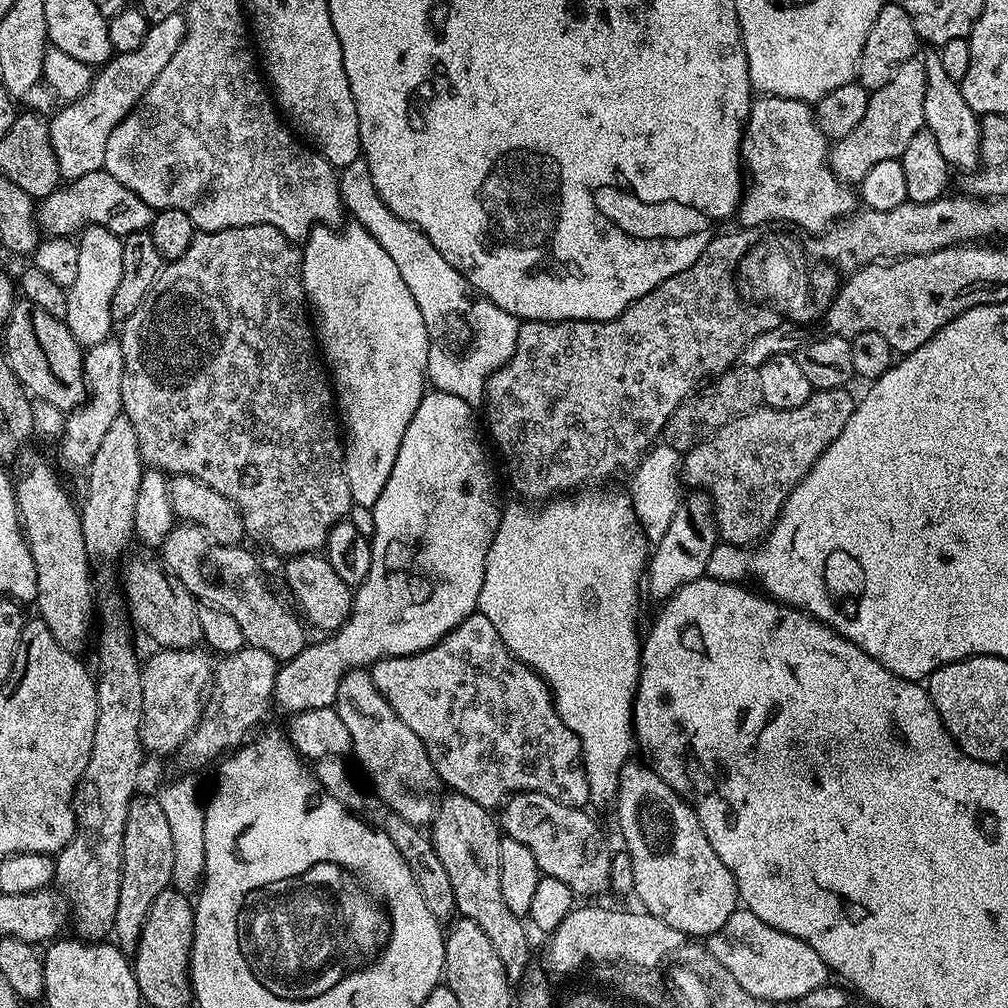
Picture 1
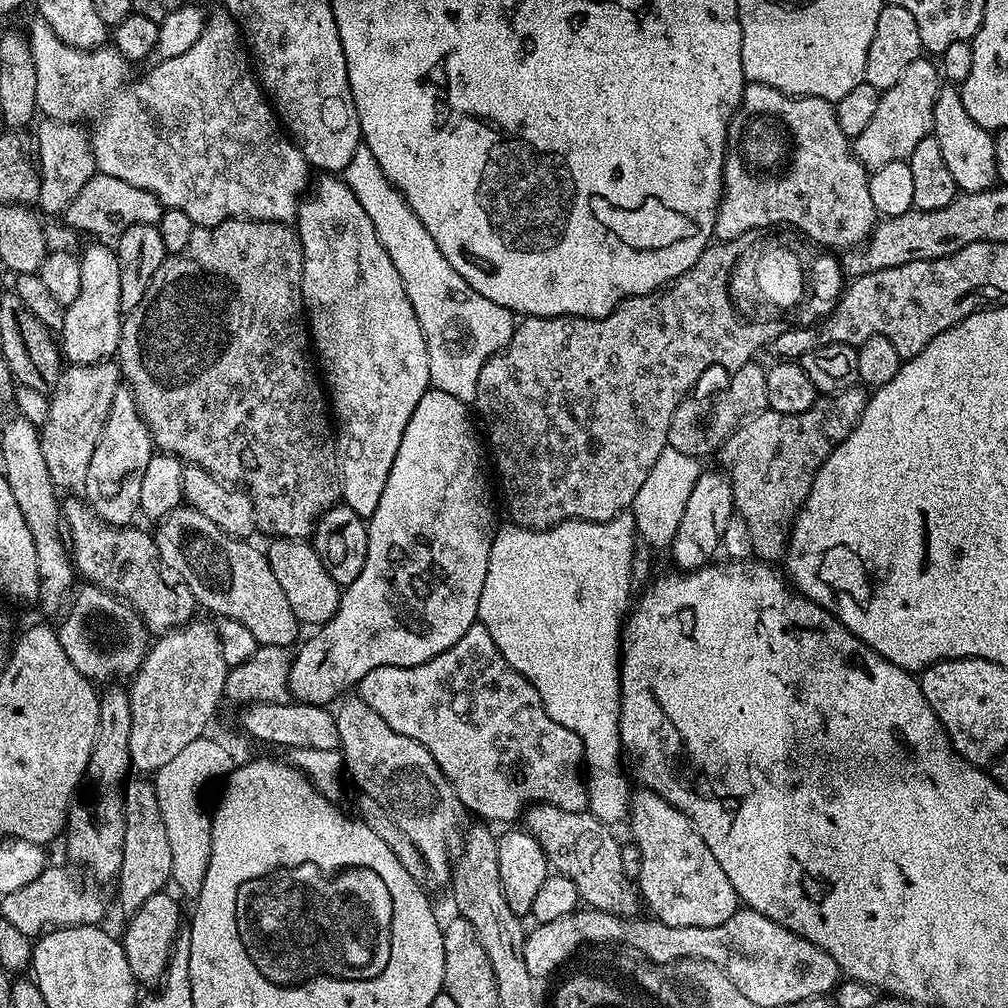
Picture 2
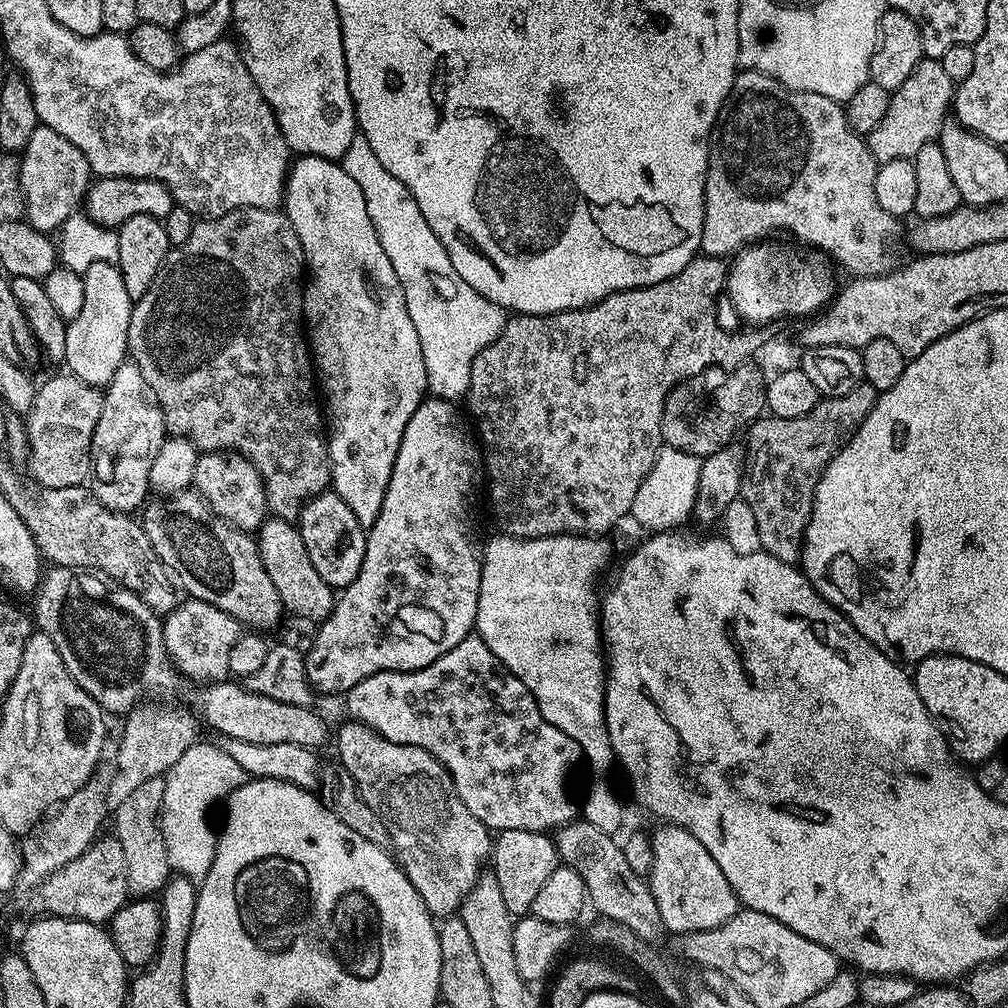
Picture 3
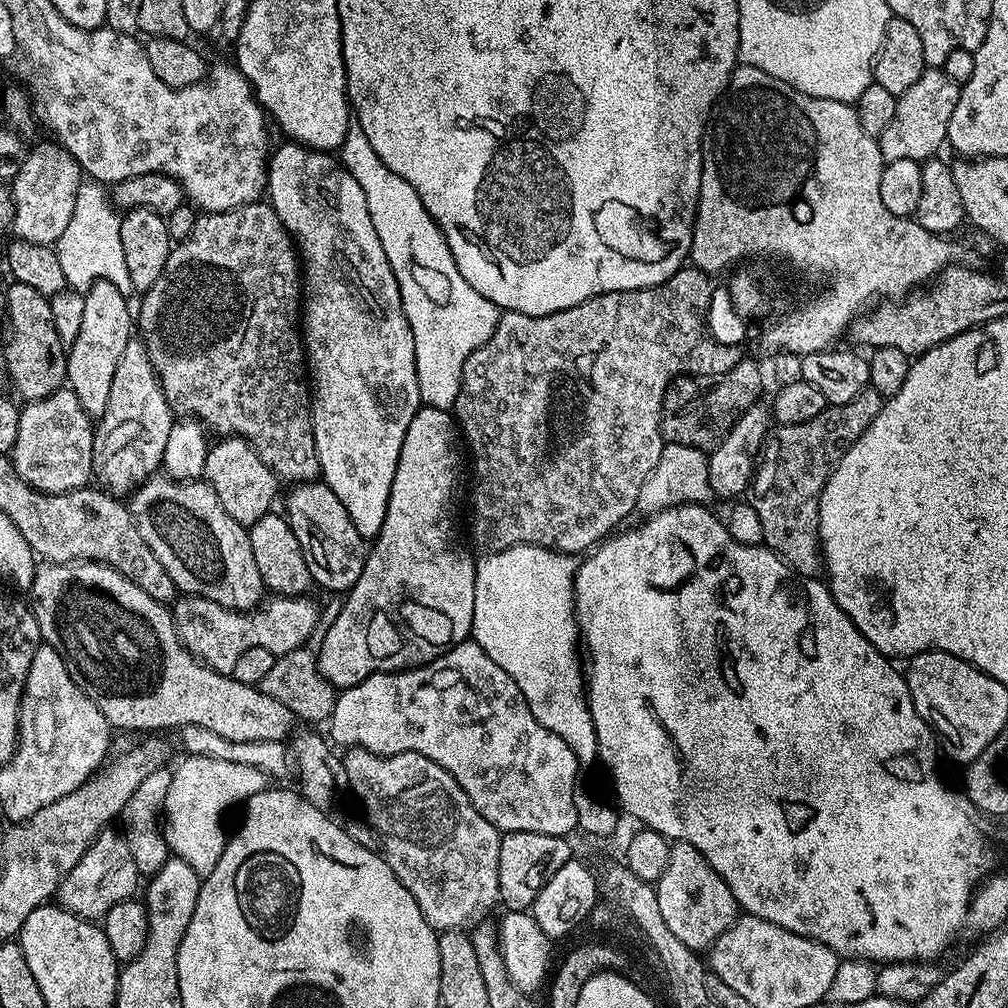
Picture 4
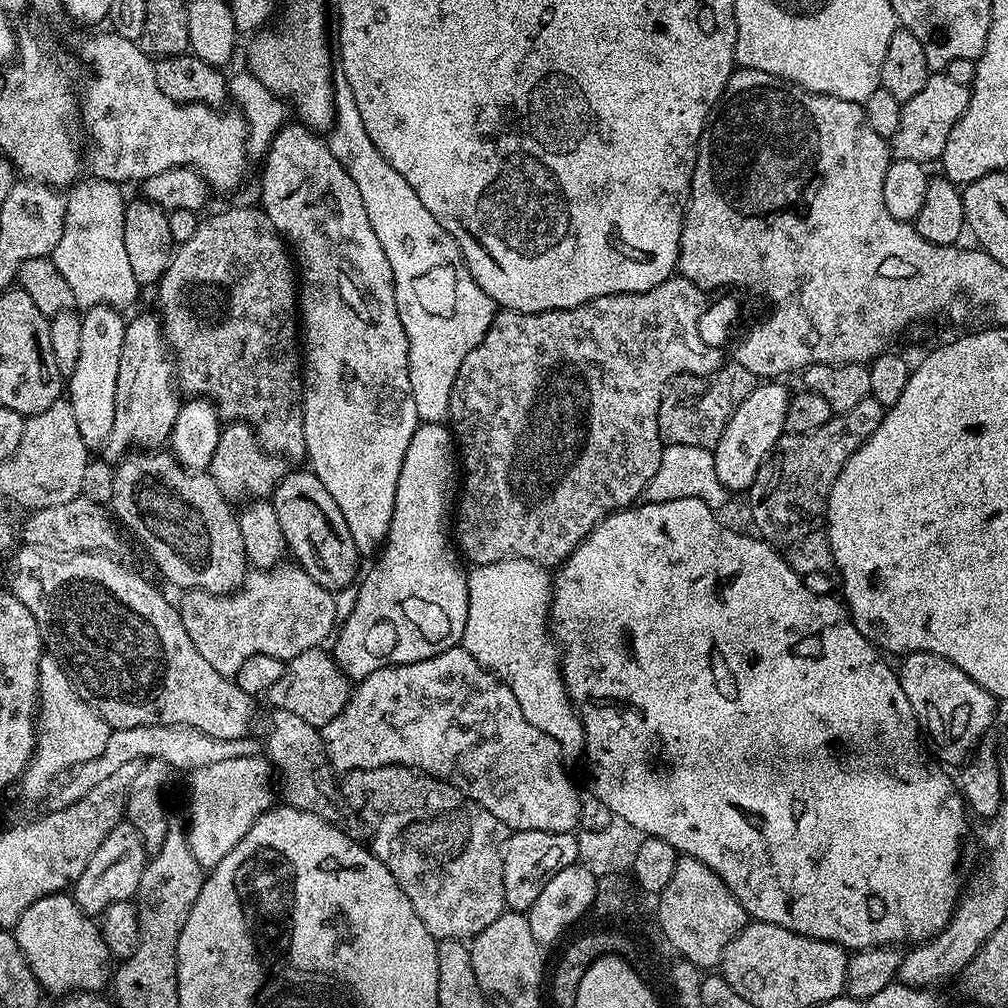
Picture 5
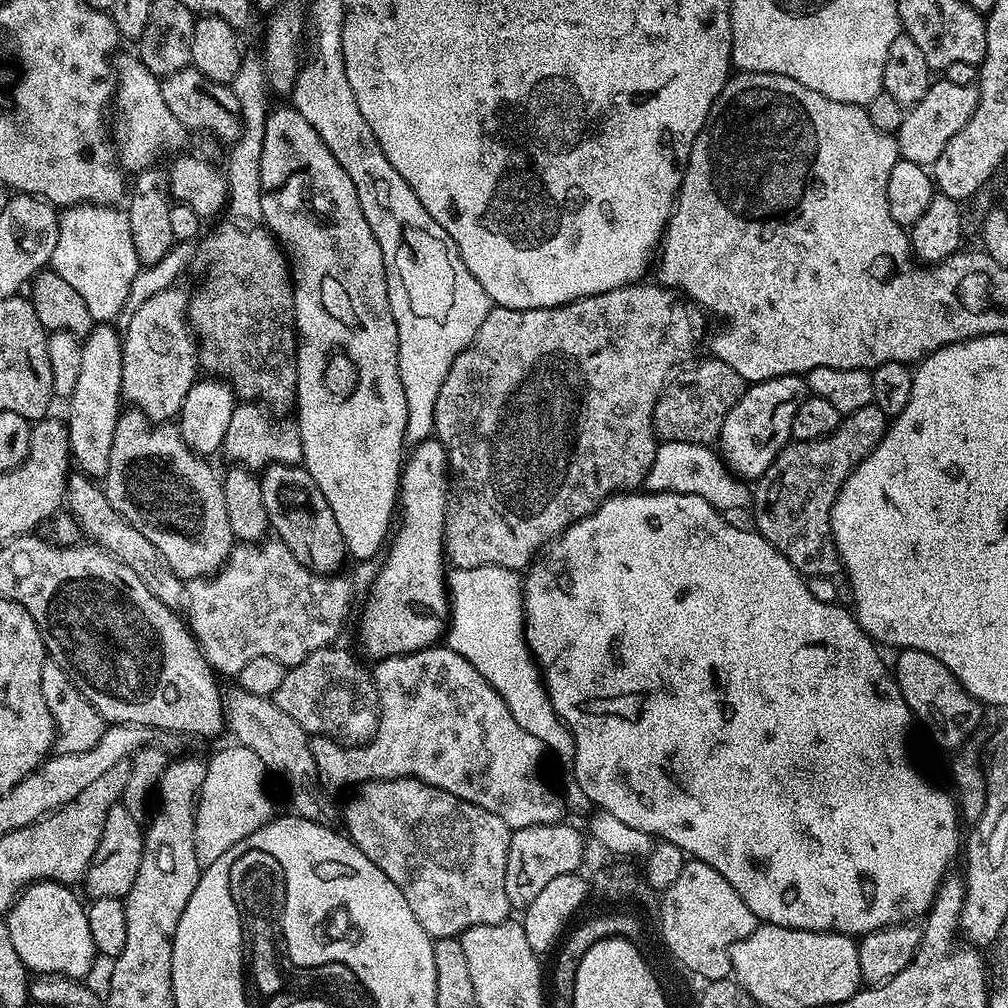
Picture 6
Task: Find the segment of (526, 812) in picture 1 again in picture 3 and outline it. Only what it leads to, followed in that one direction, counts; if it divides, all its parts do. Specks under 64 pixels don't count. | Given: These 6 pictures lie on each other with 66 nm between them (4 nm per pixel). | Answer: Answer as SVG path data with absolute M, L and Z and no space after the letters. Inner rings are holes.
M577 818L562 828L555 829L556 855L567 867L582 878L588 891L588 900L603 918L621 923L634 930L638 938L657 942L666 936L662 914L658 914L658 902L654 902L647 883L626 863L626 854L609 833L590 826L583 818Z

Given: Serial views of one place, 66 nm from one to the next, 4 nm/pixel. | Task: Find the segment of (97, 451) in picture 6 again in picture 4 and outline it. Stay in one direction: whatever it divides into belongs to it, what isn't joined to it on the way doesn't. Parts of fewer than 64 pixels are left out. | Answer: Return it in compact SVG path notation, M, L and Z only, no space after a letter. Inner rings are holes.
M98 280L83 293L86 310L82 314L82 326L78 338L67 349L67 387L80 399L89 416L99 418L106 410L106 398L110 398L110 382L114 382L114 369L122 350L134 336L134 312L128 309L129 297L107 280Z

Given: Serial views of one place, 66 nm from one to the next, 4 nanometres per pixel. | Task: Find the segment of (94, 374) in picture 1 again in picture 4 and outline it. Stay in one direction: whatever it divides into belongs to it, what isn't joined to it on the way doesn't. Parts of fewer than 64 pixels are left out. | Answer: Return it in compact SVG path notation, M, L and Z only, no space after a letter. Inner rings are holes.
M59 388L54 394L25 403L20 408L18 438L10 453L12 466L37 492L69 492L83 488L93 479L93 431L93 417L89 416L80 399L71 388Z

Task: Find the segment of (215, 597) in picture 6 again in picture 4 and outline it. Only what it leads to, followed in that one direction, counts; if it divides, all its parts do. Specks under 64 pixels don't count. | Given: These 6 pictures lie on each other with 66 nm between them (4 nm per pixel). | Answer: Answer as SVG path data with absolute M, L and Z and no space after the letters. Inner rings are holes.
M181 595L171 605L172 618L176 622L176 633L180 635L180 643L200 661L218 672L230 674L234 670L234 662L251 648L265 648L270 650L273 656L279 658L288 655L289 652L307 645L316 623L320 620L320 612L316 604L307 595L303 596L278 596L269 595L259 606L249 608L247 612L234 612L231 608L218 606L218 602L210 602L210 598L201 596Z

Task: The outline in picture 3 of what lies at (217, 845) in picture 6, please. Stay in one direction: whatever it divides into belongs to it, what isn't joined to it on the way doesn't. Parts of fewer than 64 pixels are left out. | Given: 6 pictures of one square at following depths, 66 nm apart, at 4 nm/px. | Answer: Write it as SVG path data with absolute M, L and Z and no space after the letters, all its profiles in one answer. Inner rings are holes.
M197 742L174 762L174 766L170 766L163 778L160 833L166 842L168 867L175 875L185 876L199 886L204 883L206 874L210 874L210 866L214 866L218 828L212 825L212 807L219 800L220 803L227 801L229 794L244 783L246 774L242 766L238 766L238 762L216 743Z

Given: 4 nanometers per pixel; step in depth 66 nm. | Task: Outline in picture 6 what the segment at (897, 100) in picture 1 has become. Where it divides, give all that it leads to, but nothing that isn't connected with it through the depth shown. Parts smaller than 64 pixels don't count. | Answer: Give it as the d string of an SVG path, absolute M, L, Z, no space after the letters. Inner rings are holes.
M937 79L929 86L926 98L905 111L902 126L894 133L896 144L900 148L900 159L925 166L933 164L938 154L946 150L946 142L950 142L950 138L954 138L954 134L958 134L958 130L962 130L962 126L970 122L974 106L978 106L976 84L957 86L949 80Z

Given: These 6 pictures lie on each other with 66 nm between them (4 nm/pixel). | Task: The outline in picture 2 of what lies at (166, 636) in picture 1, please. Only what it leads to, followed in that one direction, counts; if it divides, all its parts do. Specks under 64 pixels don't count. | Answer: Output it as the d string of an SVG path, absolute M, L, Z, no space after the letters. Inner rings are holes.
M83 499L63 501L62 524L66 529L66 540L70 545L72 562L77 573L87 583L103 586L125 604L132 605L136 613L144 619L144 625L147 626L149 633L163 634L174 628L181 628L197 615L198 605L194 594L190 594L190 586L186 586L186 582L182 582L182 578L178 578L174 570L160 562L160 557L156 555L156 541L151 531L135 532L135 527L132 526L107 524Z

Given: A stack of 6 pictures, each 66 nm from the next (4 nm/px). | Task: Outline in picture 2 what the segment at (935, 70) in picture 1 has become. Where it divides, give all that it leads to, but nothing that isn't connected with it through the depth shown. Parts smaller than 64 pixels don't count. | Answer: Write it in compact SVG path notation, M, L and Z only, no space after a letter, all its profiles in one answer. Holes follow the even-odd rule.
M941 87L934 102L932 135L936 137L942 158L960 192L987 192L997 183L996 142L993 133L978 126L978 122L966 114L966 106L962 106L962 98L955 87Z

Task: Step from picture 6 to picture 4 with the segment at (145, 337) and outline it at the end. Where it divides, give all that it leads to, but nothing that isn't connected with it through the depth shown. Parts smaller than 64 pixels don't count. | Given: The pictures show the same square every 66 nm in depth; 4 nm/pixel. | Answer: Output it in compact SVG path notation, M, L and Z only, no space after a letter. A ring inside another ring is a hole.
M133 338L128 341L126 350L122 350L122 358L118 358L114 382L110 382L110 398L106 398L106 410L94 424L93 477L97 481L100 479L99 483L111 495L127 497L163 465L166 438L170 438L173 423L174 413L166 402L160 378L150 366L143 343Z

